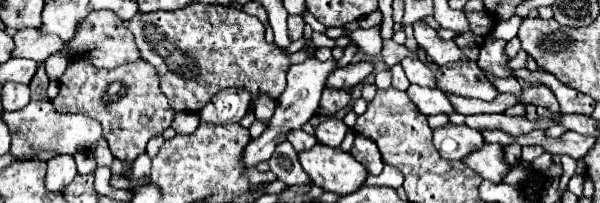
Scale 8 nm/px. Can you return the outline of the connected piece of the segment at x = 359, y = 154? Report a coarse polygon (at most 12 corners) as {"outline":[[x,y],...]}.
{"outline":[[356,136],[350,150],[370,174],[384,168],[378,146],[368,136]]}

